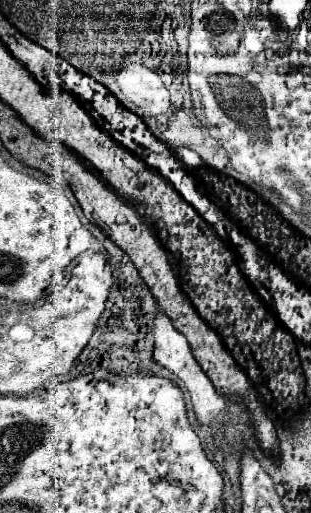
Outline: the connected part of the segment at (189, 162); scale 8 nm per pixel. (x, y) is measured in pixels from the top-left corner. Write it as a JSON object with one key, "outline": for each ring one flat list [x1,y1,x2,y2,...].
{"outline":[[174,148,176,152,176,158,182,160,186,166,190,168,200,168,200,166,206,166,204,160,194,152,194,150,188,150,188,148]]}

